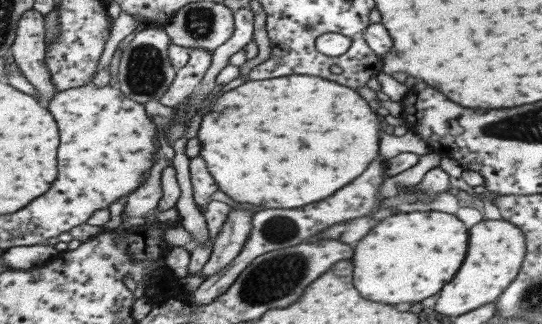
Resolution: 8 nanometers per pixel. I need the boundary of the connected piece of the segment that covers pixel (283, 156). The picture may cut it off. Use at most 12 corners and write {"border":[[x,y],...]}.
{"border":[[290,74],[217,97],[198,152],[235,202],[299,208],[377,158],[353,89]]}

